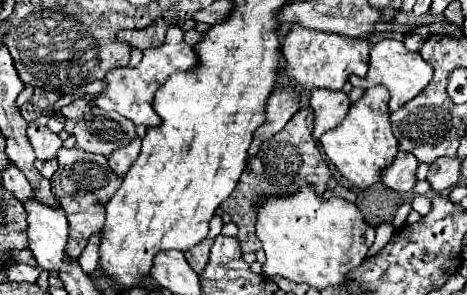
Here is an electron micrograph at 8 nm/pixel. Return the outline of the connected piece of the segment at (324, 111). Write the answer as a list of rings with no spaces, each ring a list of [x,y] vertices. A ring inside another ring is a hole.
[[[314,90],[310,94],[310,108],[314,110],[314,136],[320,138],[324,132],[334,130],[348,114],[350,100],[344,92]]]

